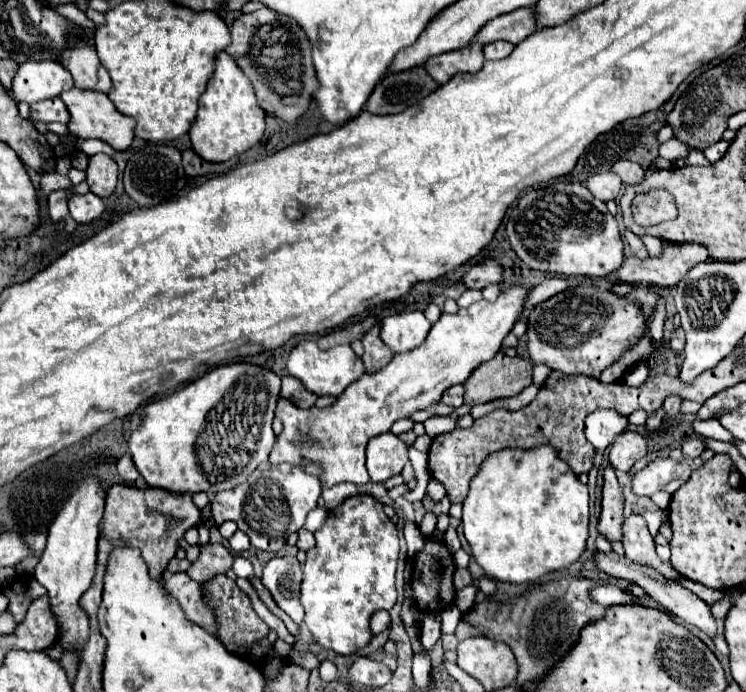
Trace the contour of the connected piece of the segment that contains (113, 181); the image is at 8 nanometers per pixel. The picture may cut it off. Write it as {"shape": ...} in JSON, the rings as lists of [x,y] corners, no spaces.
{"shape":[[[107,154],[89,156],[89,166],[85,170],[89,190],[101,198],[111,196],[117,186],[117,164]]]}

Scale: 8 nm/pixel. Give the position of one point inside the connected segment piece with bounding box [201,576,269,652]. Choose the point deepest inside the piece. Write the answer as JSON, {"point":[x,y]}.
{"point":[238,624]}

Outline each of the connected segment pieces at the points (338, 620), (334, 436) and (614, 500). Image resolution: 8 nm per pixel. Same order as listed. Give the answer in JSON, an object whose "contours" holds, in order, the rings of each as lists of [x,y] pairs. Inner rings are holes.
{"contours":[[[[357,494],[357,496],[351,496],[347,498],[343,504],[339,504],[337,508],[329,510],[329,516],[325,520],[325,524],[315,532],[315,548],[311,548],[307,552],[307,560],[303,562],[303,584],[301,584],[301,602],[303,602],[303,608],[305,608],[305,624],[309,626],[311,634],[313,634],[313,640],[319,642],[321,646],[329,648],[329,650],[335,650],[337,654],[343,654],[343,656],[349,656],[353,654],[355,650],[363,648],[369,640],[371,640],[371,630],[369,630],[369,618],[373,616],[373,612],[377,610],[389,610],[395,606],[397,602],[397,590],[395,590],[395,568],[397,568],[397,558],[399,558],[399,538],[397,538],[397,528],[395,524],[385,516],[383,512],[383,504],[377,502],[373,496],[369,494]]],[[[513,286],[507,292],[501,292],[497,302],[481,300],[469,308],[461,308],[457,314],[441,314],[419,348],[393,356],[393,360],[375,374],[363,374],[339,396],[333,406],[323,410],[315,406],[303,410],[289,400],[279,398],[275,416],[283,422],[283,432],[277,436],[269,462],[287,462],[293,466],[301,466],[303,460],[315,462],[321,468],[319,478],[323,488],[339,482],[367,484],[367,442],[377,434],[389,432],[397,420],[409,418],[411,414],[439,402],[447,388],[463,384],[477,366],[491,360],[499,352],[503,338],[517,322],[525,296],[525,288]]],[[[611,466],[605,468],[603,472],[603,510],[599,516],[597,530],[609,540],[609,542],[619,542],[623,538],[623,490],[617,482],[615,470]]]]}

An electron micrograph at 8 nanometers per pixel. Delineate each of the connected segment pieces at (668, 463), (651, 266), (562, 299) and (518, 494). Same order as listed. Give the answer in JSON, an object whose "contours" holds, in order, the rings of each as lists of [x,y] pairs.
{"contours":[[[[657,458],[649,462],[641,472],[633,476],[633,492],[637,496],[653,496],[659,490],[673,494],[691,476],[691,466],[687,460]]],[[[665,242],[663,254],[659,258],[639,260],[637,256],[627,256],[615,276],[627,284],[651,284],[661,288],[671,288],[683,280],[683,276],[699,262],[713,260],[701,244],[675,244]]],[[[575,286],[535,306],[529,316],[527,348],[535,364],[545,364],[563,374],[595,376],[613,364],[635,340],[643,336],[639,304],[597,286]]],[[[539,446],[529,450],[503,450],[495,456],[487,456],[483,468],[471,480],[469,494],[463,500],[463,530],[471,546],[473,558],[485,570],[489,578],[503,582],[533,582],[543,574],[561,570],[573,564],[585,550],[589,538],[589,492],[575,472],[551,446]]]]}

